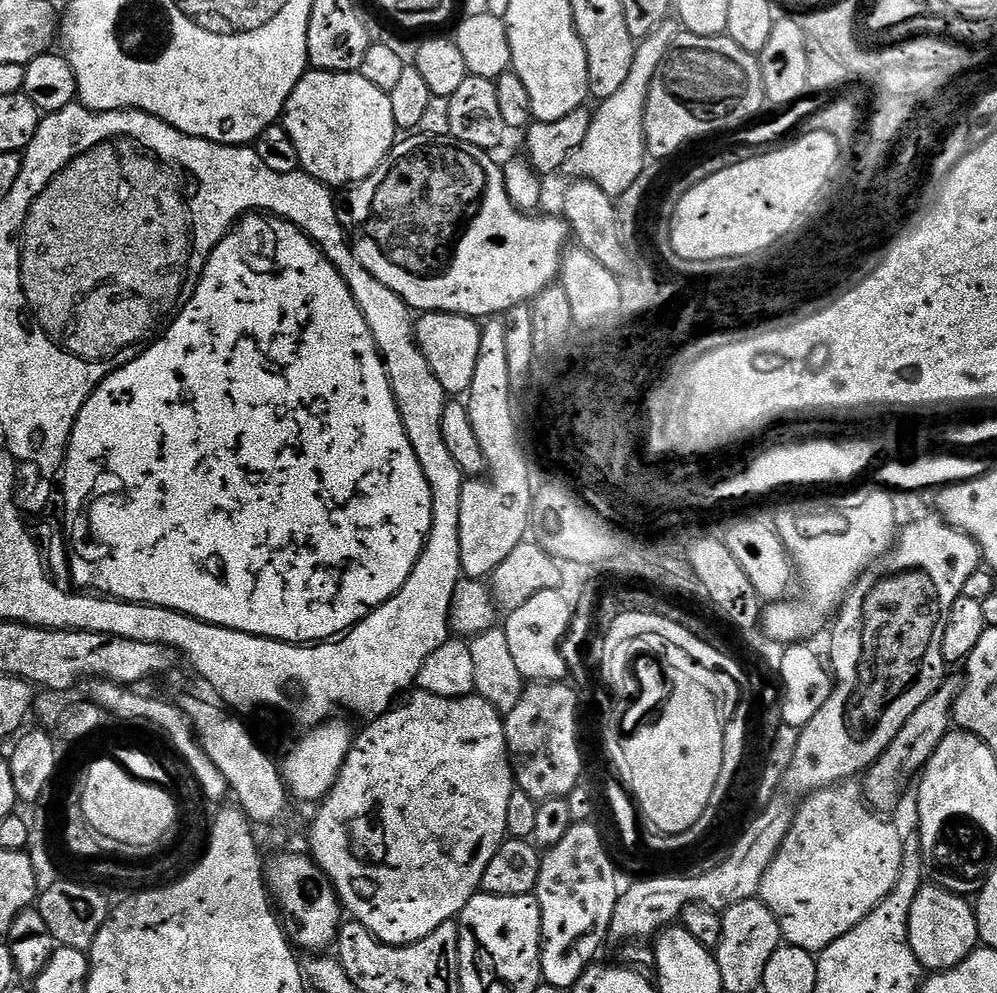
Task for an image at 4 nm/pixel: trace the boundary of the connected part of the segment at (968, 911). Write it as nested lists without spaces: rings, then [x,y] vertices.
[[[931,882],[921,884],[914,906],[910,906],[908,933],[910,950],[914,950],[914,958],[918,958],[921,969],[928,974],[958,967],[980,944],[973,901]]]

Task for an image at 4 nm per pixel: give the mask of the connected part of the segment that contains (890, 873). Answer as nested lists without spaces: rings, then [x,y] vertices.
[[[845,782],[831,788],[822,788],[819,792],[812,793],[811,796],[807,797],[799,805],[794,822],[790,826],[790,830],[786,834],[786,838],[782,842],[778,854],[771,866],[766,870],[766,874],[760,883],[758,898],[774,914],[774,918],[780,927],[783,943],[793,944],[813,954],[824,952],[826,946],[830,946],[834,942],[838,942],[838,938],[850,934],[850,930],[854,930],[854,926],[858,926],[894,890],[894,886],[898,882],[900,871],[902,870],[902,862],[904,861],[904,853],[906,851],[905,837],[900,837],[899,830],[888,821],[891,819],[885,818],[881,813],[869,807],[866,803],[866,796],[862,791],[861,785],[859,783],[857,784],[856,782]]]

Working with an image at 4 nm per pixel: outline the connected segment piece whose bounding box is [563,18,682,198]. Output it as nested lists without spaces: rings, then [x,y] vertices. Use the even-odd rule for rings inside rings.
[[[669,18],[663,20],[645,40],[637,43],[630,75],[626,77],[622,90],[618,90],[618,94],[610,98],[599,101],[600,109],[595,109],[590,130],[582,146],[578,146],[578,150],[574,150],[574,154],[570,154],[570,158],[564,164],[563,171],[569,177],[592,180],[605,194],[613,198],[619,198],[638,181],[638,176],[650,160],[644,133],[650,82],[681,31],[679,19]]]

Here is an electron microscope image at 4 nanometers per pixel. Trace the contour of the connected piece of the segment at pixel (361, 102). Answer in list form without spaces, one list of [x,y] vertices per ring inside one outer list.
[[[305,72],[286,102],[282,123],[294,138],[301,169],[333,190],[370,178],[398,140],[388,93],[366,82],[359,72]]]

